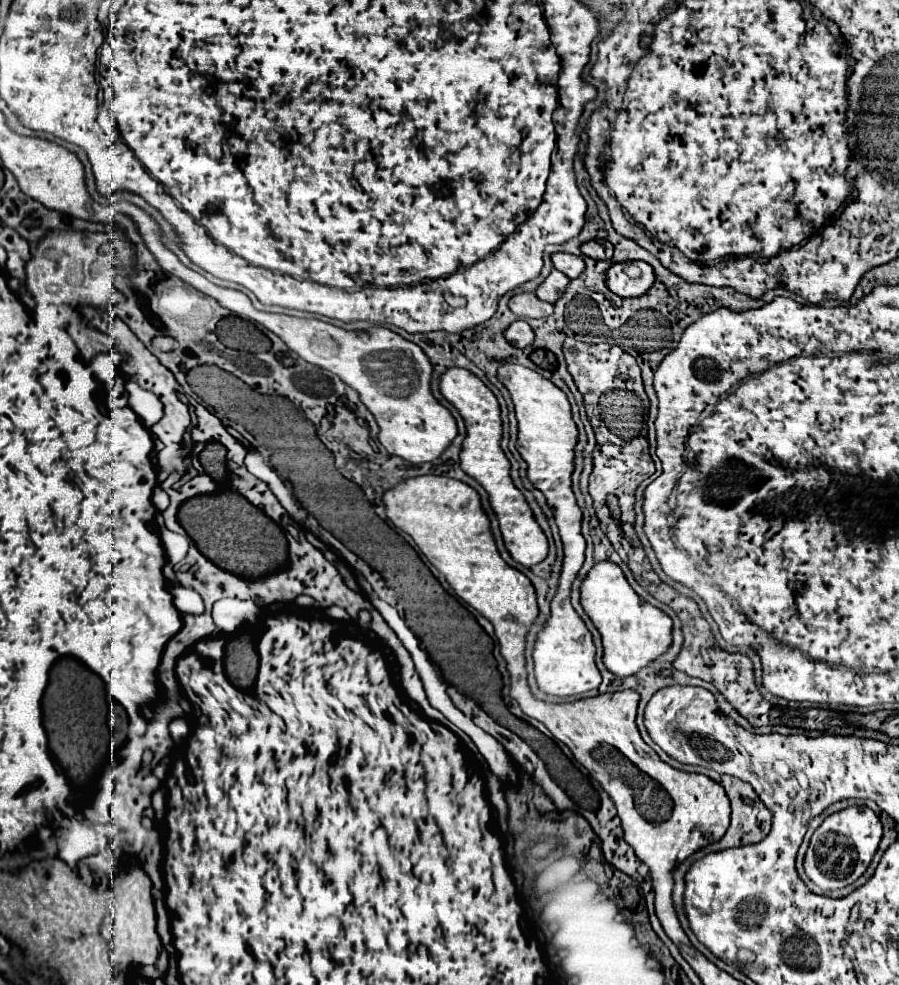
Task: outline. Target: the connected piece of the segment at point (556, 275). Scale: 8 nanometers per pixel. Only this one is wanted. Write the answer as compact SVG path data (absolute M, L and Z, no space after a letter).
M552 270L550 276L536 288L536 296L540 300L544 300L544 302L552 302L554 304L560 298L560 294L566 290L568 282L570 282L568 276L564 276L558 270Z

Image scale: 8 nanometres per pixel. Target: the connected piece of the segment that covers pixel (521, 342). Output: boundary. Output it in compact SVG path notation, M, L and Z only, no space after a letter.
M516 320L512 322L506 330L504 330L504 338L516 346L516 348L526 348L534 342L534 334L532 334L532 328L524 322L524 320Z

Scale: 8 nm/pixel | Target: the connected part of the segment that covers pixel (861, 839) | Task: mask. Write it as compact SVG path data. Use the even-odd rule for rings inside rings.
M850 806L828 816L812 834L804 870L806 876L822 890L838 890L856 882L870 866L882 838L880 818L866 806Z

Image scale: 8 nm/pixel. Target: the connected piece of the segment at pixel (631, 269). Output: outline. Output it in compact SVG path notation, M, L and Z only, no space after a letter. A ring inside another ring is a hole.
M642 260L618 262L606 270L606 286L622 298L646 294L654 284L654 270Z

